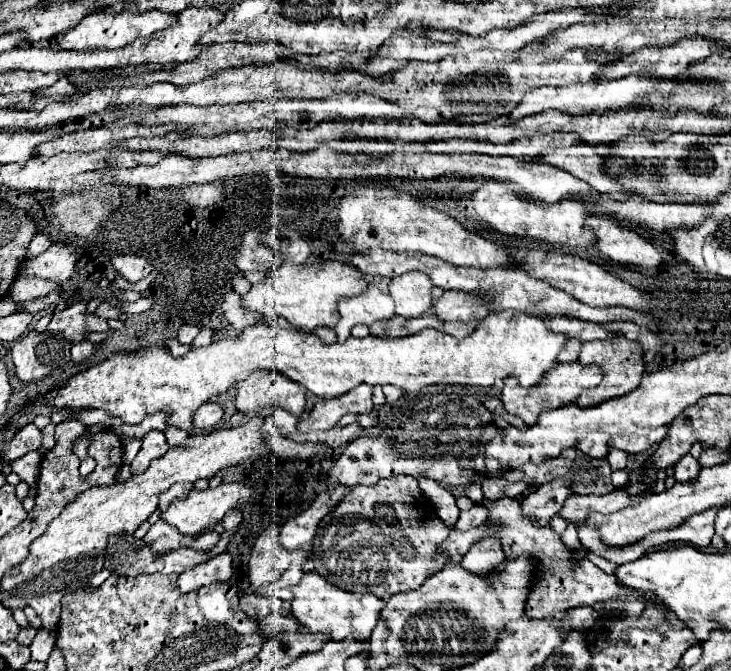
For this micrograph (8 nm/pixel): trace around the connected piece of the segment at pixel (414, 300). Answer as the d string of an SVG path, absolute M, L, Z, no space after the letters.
M408 271L394 277L388 293L396 303L396 313L402 317L420 317L424 313L424 281L428 277L420 271Z

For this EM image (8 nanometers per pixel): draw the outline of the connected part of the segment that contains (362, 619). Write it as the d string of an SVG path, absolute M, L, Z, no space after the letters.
M304 571L298 585L292 587L292 615L306 625L310 633L328 633L334 641L342 641L348 635L354 635L358 641L368 641L372 629L380 619L380 611L384 609L384 601L374 597L372 593L348 593L328 583L316 571Z

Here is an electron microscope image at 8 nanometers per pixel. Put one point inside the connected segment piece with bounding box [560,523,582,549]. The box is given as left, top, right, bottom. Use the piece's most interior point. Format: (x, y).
(570, 537)

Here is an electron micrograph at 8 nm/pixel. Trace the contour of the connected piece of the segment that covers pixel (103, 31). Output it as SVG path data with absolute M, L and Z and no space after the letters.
M146 11L146 13L94 13L84 17L74 29L70 29L62 39L58 39L60 49L92 49L92 47L104 47L104 49L118 49L128 45L130 41L138 37L148 37L154 31L160 31L174 23L174 15L162 13L162 11Z

